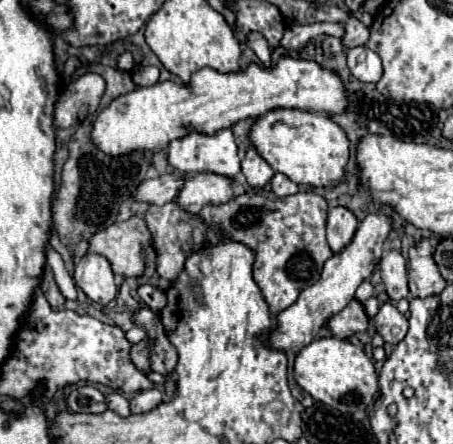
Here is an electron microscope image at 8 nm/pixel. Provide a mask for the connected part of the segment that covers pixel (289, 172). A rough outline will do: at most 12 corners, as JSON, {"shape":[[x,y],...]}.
{"shape":[[272,109],[250,139],[298,185],[344,181],[350,137],[328,115]]}

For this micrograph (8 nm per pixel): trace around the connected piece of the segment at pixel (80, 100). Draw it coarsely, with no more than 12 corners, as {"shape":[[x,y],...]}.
{"shape":[[86,73],[56,101],[54,125],[64,129],[98,109],[106,81]]}

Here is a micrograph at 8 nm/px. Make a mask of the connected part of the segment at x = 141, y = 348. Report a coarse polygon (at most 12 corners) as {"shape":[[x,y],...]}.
{"shape":[[148,341],[130,347],[130,361],[138,371],[150,371]]}

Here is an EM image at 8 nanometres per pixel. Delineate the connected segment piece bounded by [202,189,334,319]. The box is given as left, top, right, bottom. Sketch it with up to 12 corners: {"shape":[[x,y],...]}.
{"shape":[[252,189],[202,217],[254,249],[274,319],[334,255],[318,193]]}

